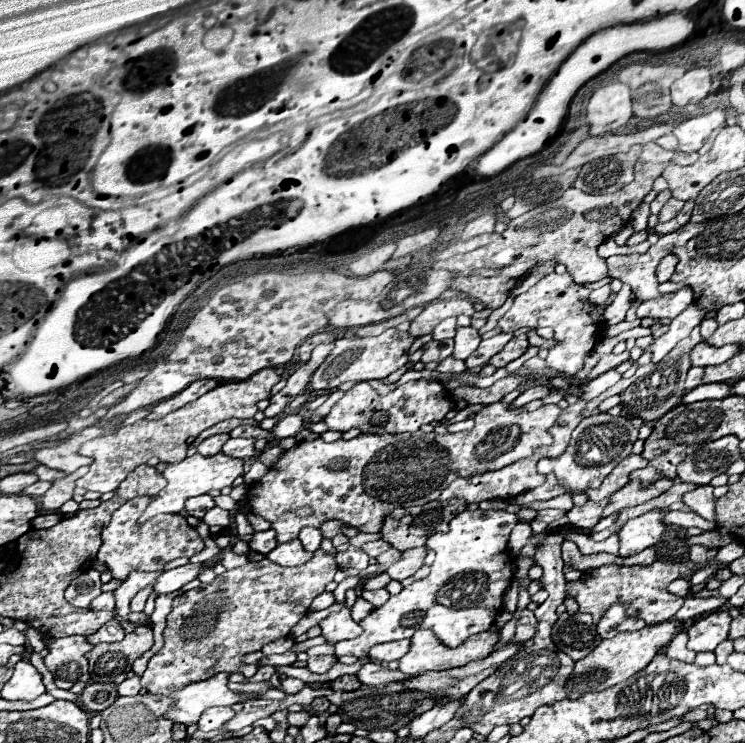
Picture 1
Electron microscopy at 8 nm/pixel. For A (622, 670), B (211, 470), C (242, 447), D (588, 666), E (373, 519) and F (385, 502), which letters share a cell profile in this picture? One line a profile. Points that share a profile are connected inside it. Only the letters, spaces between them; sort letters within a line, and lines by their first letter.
A D
B
C
E F

